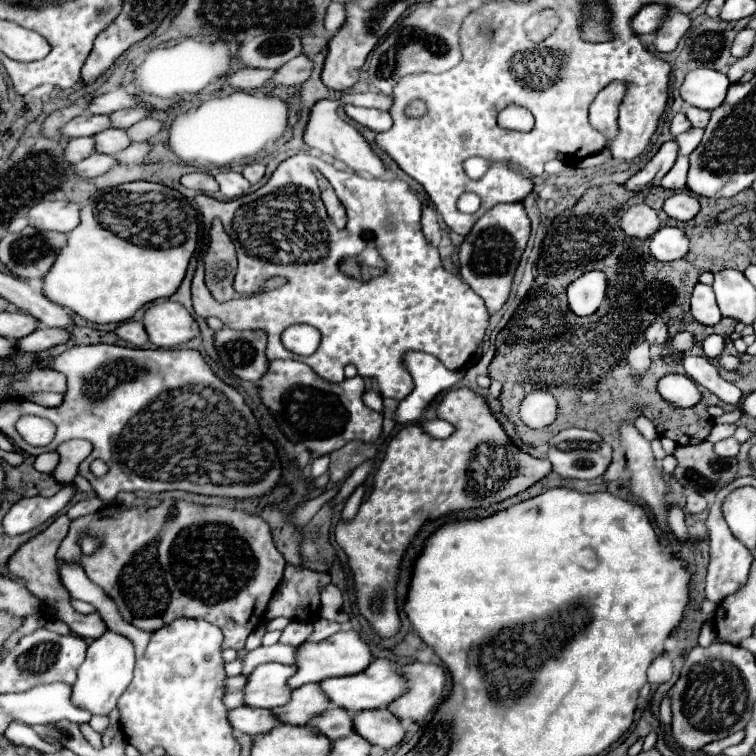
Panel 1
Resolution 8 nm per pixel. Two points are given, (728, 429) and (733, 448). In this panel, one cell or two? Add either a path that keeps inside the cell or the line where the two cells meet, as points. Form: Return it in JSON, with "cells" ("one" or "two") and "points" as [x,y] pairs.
{"cells":"two","points":[[714,443],[720,442],[720,440],[729,437],[733,437]]}

